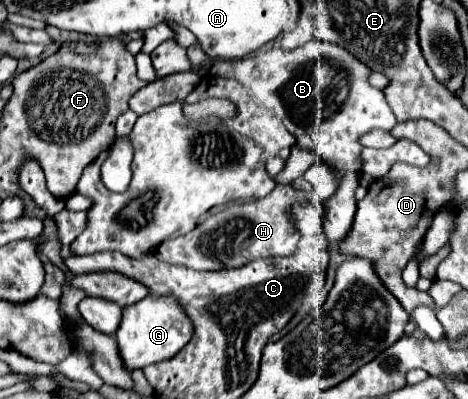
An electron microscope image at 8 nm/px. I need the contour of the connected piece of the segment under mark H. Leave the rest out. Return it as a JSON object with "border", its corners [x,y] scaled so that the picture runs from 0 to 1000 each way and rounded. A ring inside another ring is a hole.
{"border":[[[592,464],[562,499],[485,519],[472,534],[451,539],[447,549],[425,559],[400,589],[348,604],[344,619],[331,624],[331,644],[348,659],[395,664],[421,679],[472,679],[472,674],[519,669],[524,659],[558,644],[622,639],[635,624],[639,584],[630,584],[609,529],[618,514],[626,514],[647,494],[652,489],[630,479],[622,464]],[[429,589],[434,589],[434,629],[429,629]]]}

